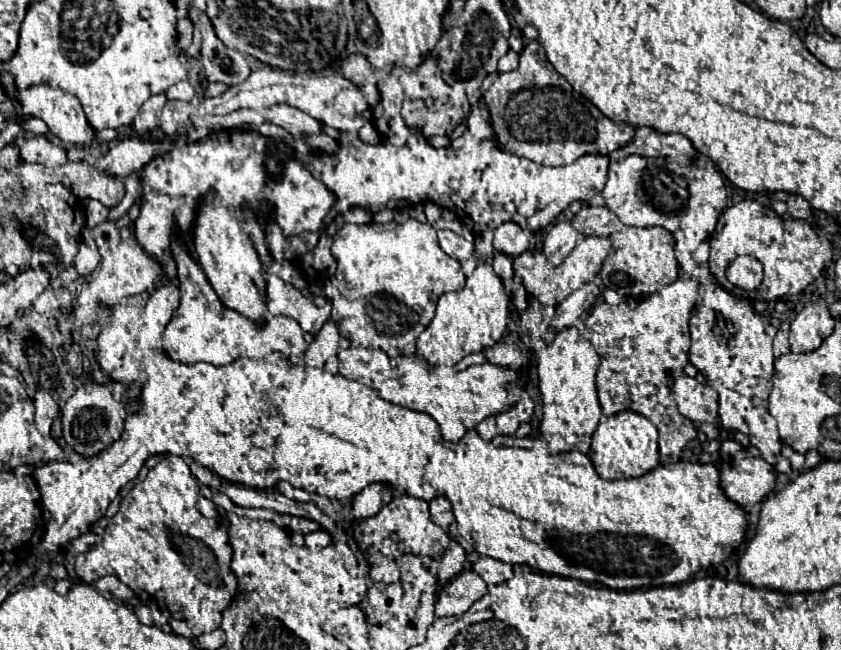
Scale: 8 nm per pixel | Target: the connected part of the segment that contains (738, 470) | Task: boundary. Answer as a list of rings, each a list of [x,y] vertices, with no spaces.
[[[743,457],[721,465],[721,487],[727,499],[737,505],[759,503],[771,483],[773,471],[763,459]]]

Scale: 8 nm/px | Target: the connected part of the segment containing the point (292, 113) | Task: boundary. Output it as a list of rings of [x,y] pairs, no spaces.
[[[285,103],[273,105],[267,113],[267,121],[287,129],[293,137],[305,137],[305,135],[321,133],[321,123],[317,119],[313,119],[307,113],[299,111],[297,107],[291,107]]]

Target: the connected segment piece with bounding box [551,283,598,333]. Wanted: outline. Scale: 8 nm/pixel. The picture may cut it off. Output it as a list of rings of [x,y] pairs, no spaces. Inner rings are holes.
[[[585,283],[583,287],[571,291],[567,297],[555,303],[555,315],[551,321],[553,329],[576,326],[580,333],[583,333],[585,324],[580,317],[593,305],[598,294],[597,287],[593,283]]]

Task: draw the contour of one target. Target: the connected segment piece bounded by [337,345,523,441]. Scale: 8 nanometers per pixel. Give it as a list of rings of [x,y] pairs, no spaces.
[[[351,345],[347,349],[339,349],[337,357],[339,357],[339,373],[343,377],[355,379],[375,389],[383,399],[391,403],[431,415],[445,441],[459,441],[469,429],[473,429],[477,421],[511,407],[523,395],[523,385],[513,369],[495,367],[489,365],[487,361],[471,365],[462,371],[445,367],[445,371],[429,373],[427,371],[429,363],[420,359],[411,359],[403,354],[389,357],[379,347]]]

